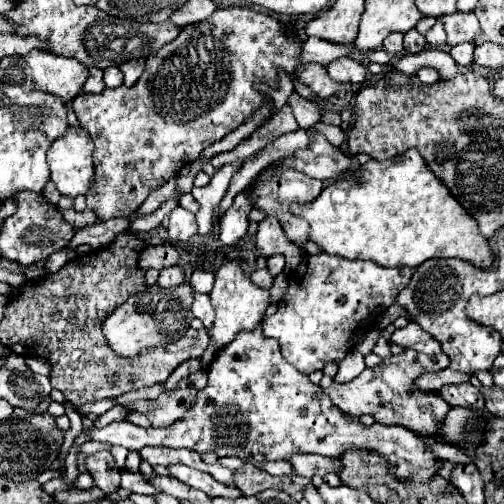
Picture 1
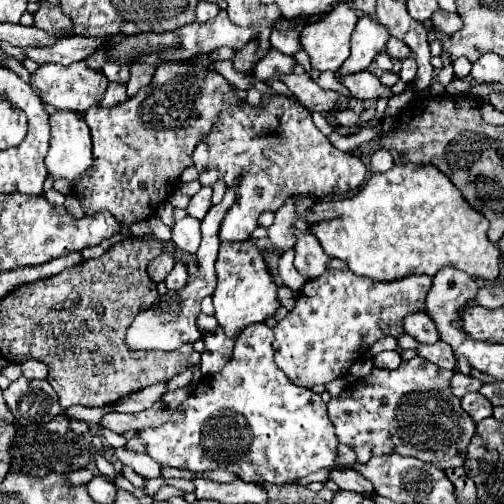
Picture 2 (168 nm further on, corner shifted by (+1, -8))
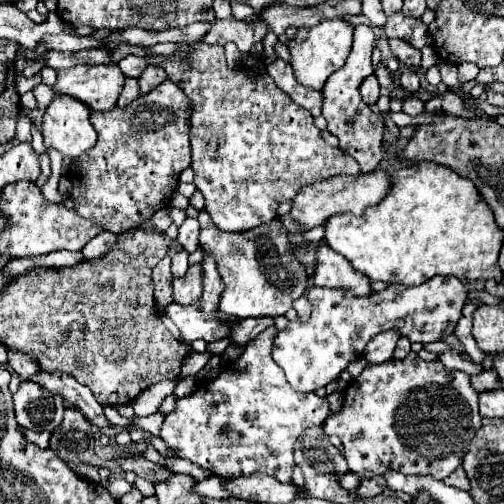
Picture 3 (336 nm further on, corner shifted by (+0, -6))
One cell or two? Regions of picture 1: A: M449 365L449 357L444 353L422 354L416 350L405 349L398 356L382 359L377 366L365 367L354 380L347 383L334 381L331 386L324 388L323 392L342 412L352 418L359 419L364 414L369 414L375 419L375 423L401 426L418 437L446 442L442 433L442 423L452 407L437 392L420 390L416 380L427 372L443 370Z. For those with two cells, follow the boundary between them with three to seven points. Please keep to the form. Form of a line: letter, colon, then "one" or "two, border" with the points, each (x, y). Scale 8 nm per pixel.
A: one

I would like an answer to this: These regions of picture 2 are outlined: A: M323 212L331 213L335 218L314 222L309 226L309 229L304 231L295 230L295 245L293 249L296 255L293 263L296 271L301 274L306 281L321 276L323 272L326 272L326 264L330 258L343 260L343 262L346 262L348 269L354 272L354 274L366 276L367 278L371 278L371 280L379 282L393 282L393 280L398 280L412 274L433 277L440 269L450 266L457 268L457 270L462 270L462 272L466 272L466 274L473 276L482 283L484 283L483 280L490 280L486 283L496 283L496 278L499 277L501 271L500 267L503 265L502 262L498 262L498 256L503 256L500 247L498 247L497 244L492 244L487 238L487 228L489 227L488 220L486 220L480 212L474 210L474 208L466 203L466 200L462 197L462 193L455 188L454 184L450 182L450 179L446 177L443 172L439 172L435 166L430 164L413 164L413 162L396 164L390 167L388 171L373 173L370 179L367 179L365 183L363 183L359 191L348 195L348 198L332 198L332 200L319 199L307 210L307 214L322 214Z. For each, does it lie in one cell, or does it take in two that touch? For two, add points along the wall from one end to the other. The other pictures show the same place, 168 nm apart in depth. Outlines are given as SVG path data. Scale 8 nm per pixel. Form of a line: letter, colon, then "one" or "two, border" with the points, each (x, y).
A: two, border (309, 229), (321, 245), (322, 250), (331, 257)

